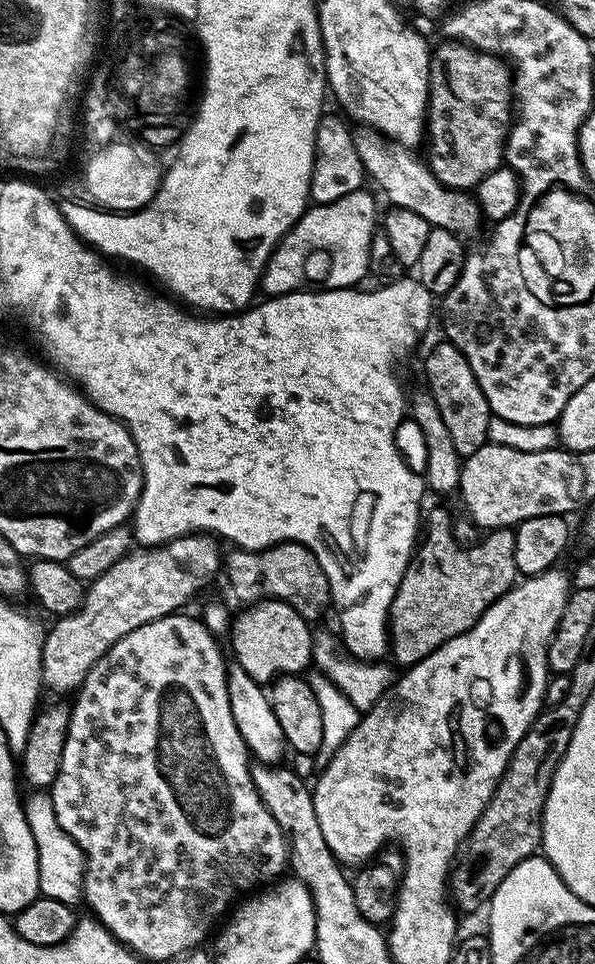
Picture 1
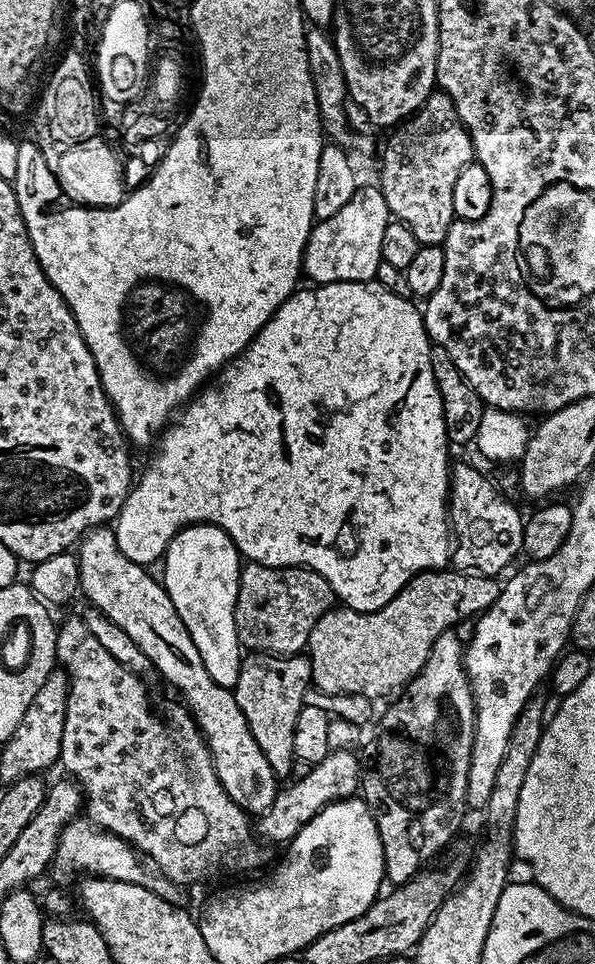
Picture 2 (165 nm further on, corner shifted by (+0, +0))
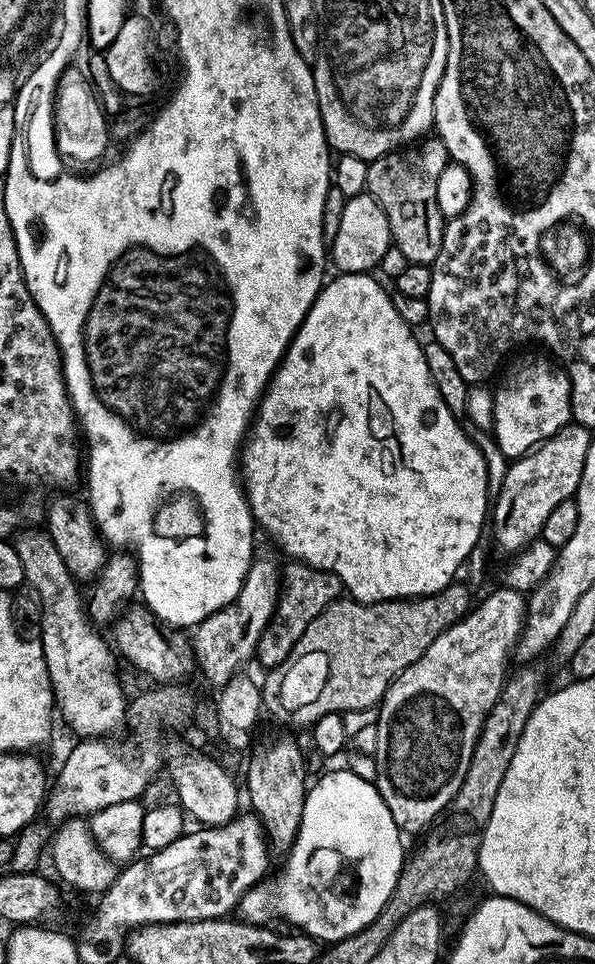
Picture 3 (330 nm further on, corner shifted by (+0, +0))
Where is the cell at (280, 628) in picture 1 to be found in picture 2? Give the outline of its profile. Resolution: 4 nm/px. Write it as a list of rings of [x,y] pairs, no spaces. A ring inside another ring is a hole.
[[[252,652],[240,661],[240,673],[235,686],[236,701],[258,742],[258,750],[266,754],[266,762],[277,777],[292,775],[294,754],[294,726],[304,708],[304,695],[312,684],[312,664],[307,655],[273,656],[266,652]]]

